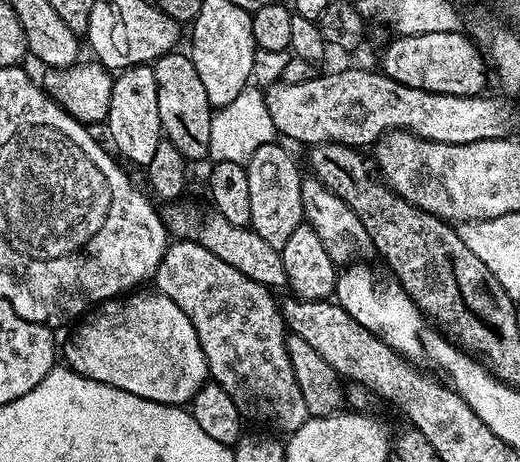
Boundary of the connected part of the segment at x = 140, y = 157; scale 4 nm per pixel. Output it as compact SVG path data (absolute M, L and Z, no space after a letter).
M143 63L120 71L115 77L110 98L110 110L105 127L118 152L129 161L145 168L163 141L157 103L157 84L154 69Z

